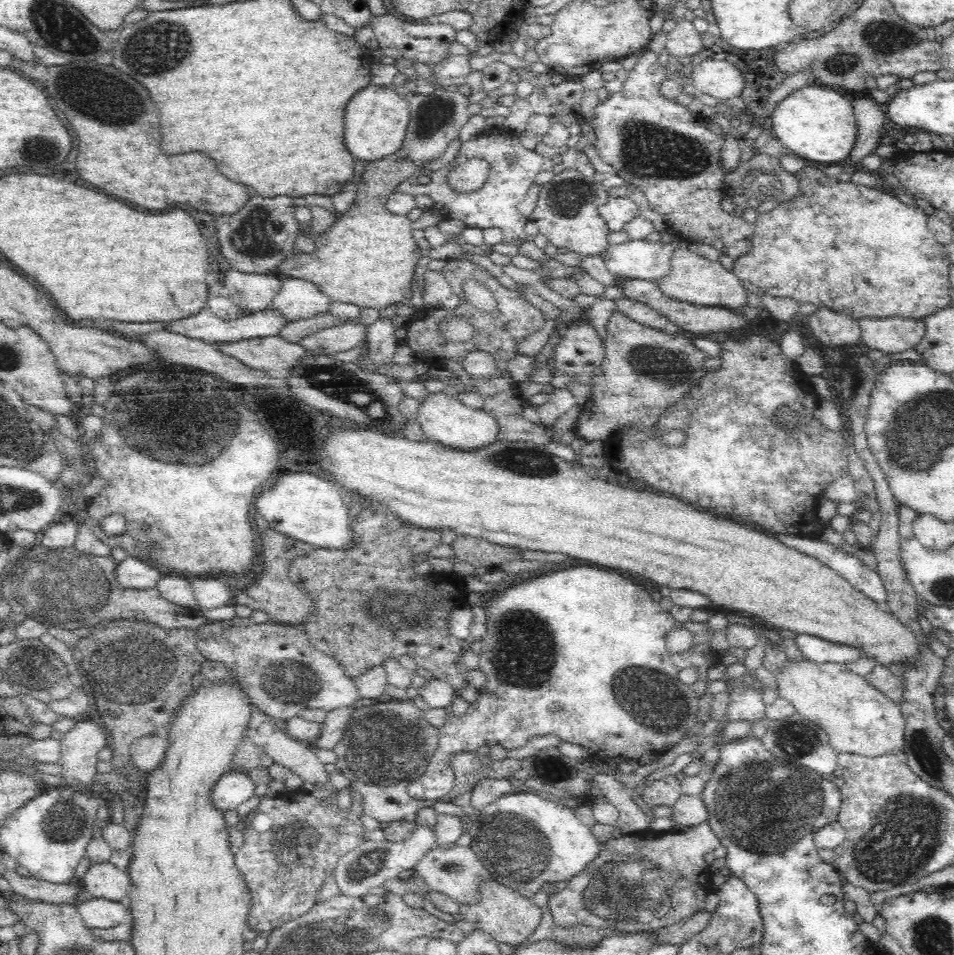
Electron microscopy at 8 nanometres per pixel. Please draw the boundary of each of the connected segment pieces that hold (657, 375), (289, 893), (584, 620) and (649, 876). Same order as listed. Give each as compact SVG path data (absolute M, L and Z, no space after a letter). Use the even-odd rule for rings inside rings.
M620 311L614 312L607 322L604 339L606 356L596 369L597 378L590 384L592 394L581 406L574 426L574 435L584 442L606 441L614 430L635 426L640 430L651 428L672 402L680 400L708 369L702 365L706 358L680 332L656 330L644 326Z
M351 785L346 786L346 788L350 788L351 792L351 805L347 808L340 808L338 805L337 797L338 792L340 791L338 789L331 789L328 792L328 796L323 797L314 796L309 791L304 792L296 790L292 792L284 792L278 794L278 797L276 798L270 798L268 796L262 797L258 808L254 811L251 811L244 819L242 819L242 822L245 824L243 829L245 841L243 842L243 845L241 847L233 850L233 855L235 858L237 869L244 877L247 887L251 892L251 909L248 915L247 926L253 931L255 931L257 934L264 935L266 933L270 933L275 928L284 925L285 922L294 920L295 918L298 918L299 916L308 913L309 910L316 903L316 894L319 894L318 891L320 890L320 887L324 884L326 876L333 874L334 866L337 862L337 859L340 858L342 854L346 854L346 852L350 852L350 850L356 848L360 842L363 843L364 841L369 840L366 839L366 832L368 832L368 830L366 830L366 827L363 825L363 822L361 820L361 816L362 814L364 814L362 795L359 794L359 792L355 790L355 788ZM257 812L261 812L262 814L268 815L272 821L270 829L266 830L265 833L262 833L262 830L254 830L254 828L252 827L251 823Z
M558 566L542 572L548 574L504 586L488 601L481 602L486 613L486 636L466 646L477 654L478 670L484 673L486 685L479 689L476 701L470 703L465 714L450 714L439 729L438 750L428 770L407 786L412 798L437 800L448 794L455 783L454 756L482 746L501 744L507 750L515 749L525 746L533 736L555 734L562 741L585 747L596 760L600 756L639 760L645 754L668 752L669 747L685 738L686 730L697 724L700 698L707 694L707 670L716 666L710 660L718 660L710 647L711 636L705 622L677 621L642 586L607 567ZM678 627L694 634L694 647L671 653L664 638L669 630ZM690 667L698 671L699 678L694 684L684 684L679 678L680 670Z
M623 834L621 838L610 838L598 844L598 854L590 860L582 872L573 876L568 885L548 897L547 904L558 927L576 925L594 926L594 929L614 929L617 932L634 933L655 931L665 926L690 918L694 912L704 910L706 892L694 880L682 878L678 872L666 872L656 860L642 856L622 854L620 846L652 846L654 838L644 838L644 834ZM602 846L618 846L618 852L606 852ZM664 872L674 878L674 884L662 892L658 888L658 874Z

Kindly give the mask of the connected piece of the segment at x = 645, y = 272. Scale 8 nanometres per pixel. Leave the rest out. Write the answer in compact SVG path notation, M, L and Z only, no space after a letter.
M677 239L672 244L630 240L612 245L603 255L608 271L614 276L656 281L670 274L670 258L676 248L682 245Z

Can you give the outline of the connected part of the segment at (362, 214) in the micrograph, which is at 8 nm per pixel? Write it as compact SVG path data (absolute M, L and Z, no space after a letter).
M381 160L366 164L362 180L357 184L357 196L350 209L338 217L323 234L313 238L314 252L290 252L276 266L275 274L283 278L304 279L315 284L333 303L346 302L360 308L384 309L402 298L412 296L410 281L421 257L416 253L411 222L407 216L386 209L388 198L398 184L421 171L424 163Z

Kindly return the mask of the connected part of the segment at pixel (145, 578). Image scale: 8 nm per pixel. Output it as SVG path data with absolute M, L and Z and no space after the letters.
M129 556L118 563L115 570L115 578L119 584L134 590L155 588L164 575L166 575L165 569L134 556Z

